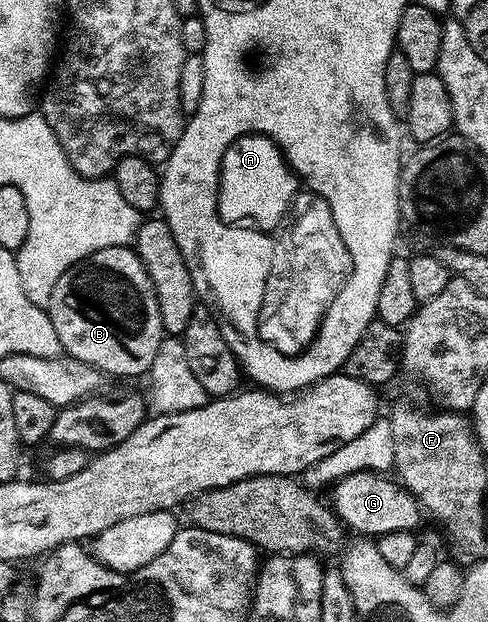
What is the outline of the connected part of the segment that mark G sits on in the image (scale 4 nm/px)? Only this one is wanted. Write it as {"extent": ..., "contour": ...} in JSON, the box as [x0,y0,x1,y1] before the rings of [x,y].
{"extent":[329,472,421,538],"contour":[[[381,472],[349,474],[333,485],[329,495],[329,504],[335,515],[348,529],[357,531],[354,533],[360,537],[378,538],[393,530],[415,532],[418,529],[419,516],[421,517],[419,501],[390,475]]]}

